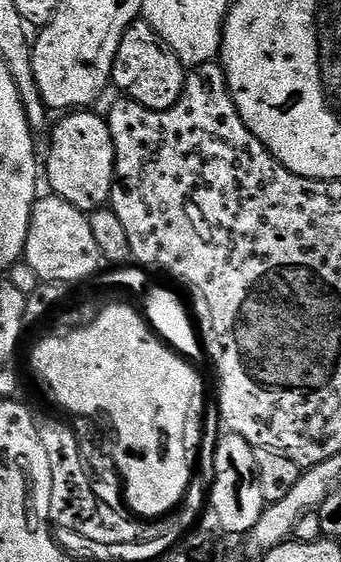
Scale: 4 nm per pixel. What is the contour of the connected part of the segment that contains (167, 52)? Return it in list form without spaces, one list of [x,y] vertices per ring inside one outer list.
[[[143,20],[133,22],[132,27],[122,36],[122,44],[118,44],[118,56],[114,56],[111,85],[120,89],[121,95],[133,98],[151,110],[168,110],[175,106],[182,96],[186,81],[186,68],[174,56],[174,48],[150,28]]]

